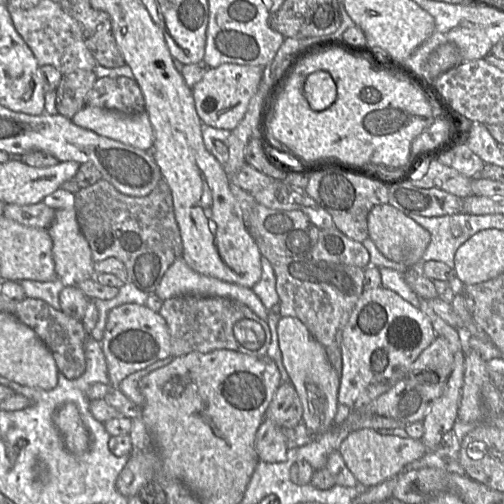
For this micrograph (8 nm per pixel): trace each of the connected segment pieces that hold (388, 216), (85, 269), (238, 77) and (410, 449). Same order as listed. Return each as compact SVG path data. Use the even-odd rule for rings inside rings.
M389 203L376 205L369 212L368 236L386 258L401 263L406 267L422 262L422 256L431 239L428 230Z
M74 207L58 209L47 231L52 239L55 272L67 284L95 276L89 244L80 230Z
M225 63L211 68L192 88L195 108L201 121L217 129L233 130L244 117L262 77L263 67L260 66Z
M370 428L352 431L341 443L340 454L361 487L375 486L401 474L411 463L423 457L428 451L421 439L383 435Z

